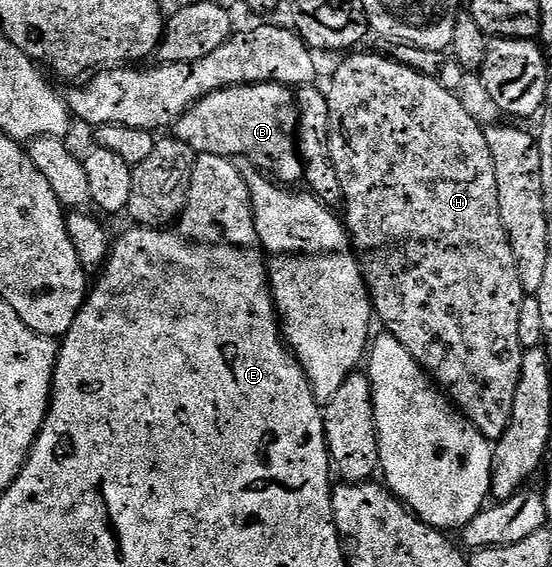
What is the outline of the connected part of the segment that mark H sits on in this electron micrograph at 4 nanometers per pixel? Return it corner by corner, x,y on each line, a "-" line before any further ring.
363,51
352,52
348,56
352,57
336,71
335,78
331,81
331,89
326,90
326,95
331,108
332,122
337,126
337,131
331,135
331,158
343,188
343,205
345,210
347,209
345,228
354,252
361,255
363,280
367,282
374,316
383,320
382,328
392,333
407,348
409,355
413,355
416,363
427,370
455,408
467,420
473,422
483,437
494,443
503,438
509,427
509,419
513,415
513,399
517,395
517,383
521,379
525,352
521,343
521,307
525,294
521,287
519,268
501,219
497,175
487,134
484,126
479,126
471,118
470,111
458,101
460,98
441,87
441,83
397,63
382,52
359,52

